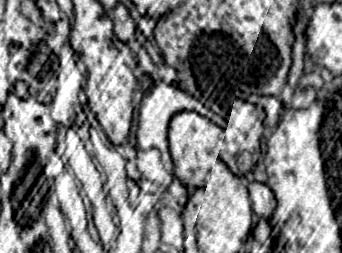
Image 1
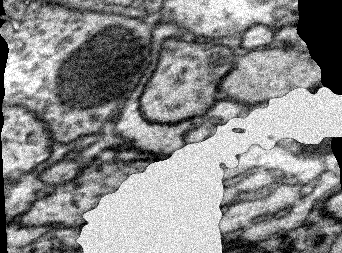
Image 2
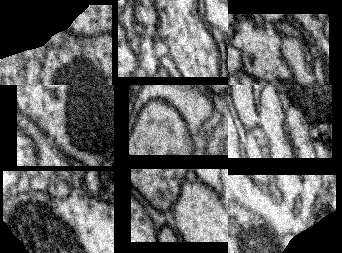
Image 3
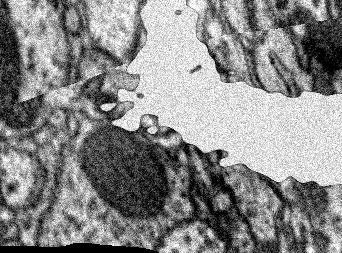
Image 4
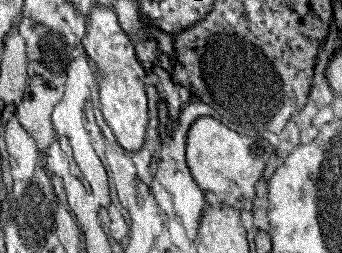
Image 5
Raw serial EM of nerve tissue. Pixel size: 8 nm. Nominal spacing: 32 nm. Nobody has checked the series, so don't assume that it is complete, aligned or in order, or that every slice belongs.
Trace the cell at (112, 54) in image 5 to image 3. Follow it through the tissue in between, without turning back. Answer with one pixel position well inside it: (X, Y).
(180, 28)

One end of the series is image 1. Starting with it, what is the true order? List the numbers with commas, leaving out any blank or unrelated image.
1, 2, 3, 4, 5

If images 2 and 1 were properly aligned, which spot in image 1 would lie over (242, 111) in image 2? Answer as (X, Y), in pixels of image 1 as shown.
(176, 214)

